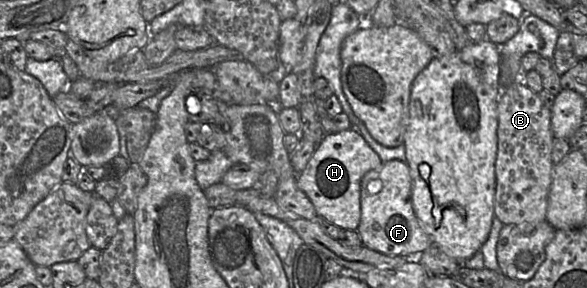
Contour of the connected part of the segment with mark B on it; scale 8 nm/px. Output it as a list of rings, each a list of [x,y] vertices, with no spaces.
[[[518,80],[507,89],[502,90],[498,100],[497,111],[498,142],[495,162],[494,217],[504,225],[545,221],[554,166],[551,158],[554,140],[551,130],[551,109],[545,106],[538,93],[532,91],[522,80]]]

